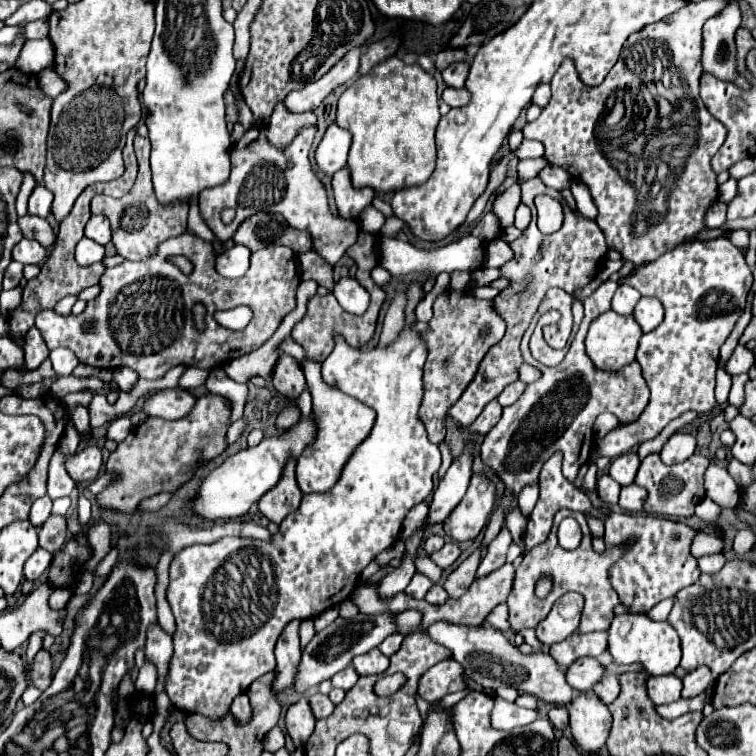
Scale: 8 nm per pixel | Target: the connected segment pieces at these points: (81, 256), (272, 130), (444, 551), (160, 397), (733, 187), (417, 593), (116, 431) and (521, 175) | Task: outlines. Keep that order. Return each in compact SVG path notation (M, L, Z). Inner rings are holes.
M83 237L79 243L77 243L77 249L75 249L75 259L79 265L93 265L97 261L101 261L105 257L105 249L103 245Z
M279 103L275 107L275 111L273 111L273 117L271 117L269 125L267 125L265 135L267 135L267 141L273 147L285 149L297 137L297 133L303 127L311 127L315 123L317 123L315 113L309 111L309 113L297 113L297 115L293 115L293 113L289 113L285 109L283 103Z
M447 543L445 547L441 547L439 551L435 551L435 553L431 553L429 557L435 561L435 565L439 565L441 569L447 569L449 565L453 565L455 563L455 559L461 555L461 551L459 551L459 547L455 545L455 543Z
M161 389L151 393L143 403L143 413L147 417L161 419L181 419L195 405L195 397L185 389Z
M729 179L727 183L723 183L719 187L719 199L723 199L725 203L731 201L735 197L735 193L737 193L737 181L735 179Z
M415 573L415 575L413 575L413 579L411 579L411 583L407 585L405 593L407 593L407 595L411 595L411 597L415 597L415 599L423 599L423 597L425 597L425 593L431 589L431 585L433 585L433 583L431 583L431 579L429 579L429 577Z
M121 415L121 417L117 417L117 419L111 421L111 425L107 429L107 439L113 439L113 441L121 443L131 433L131 429L133 429L133 425L131 425L129 417Z
M545 157L519 161L519 165L517 165L517 183L523 183L523 181L527 181L527 179L537 177L539 171L541 171L545 165L547 165L547 159L545 159Z

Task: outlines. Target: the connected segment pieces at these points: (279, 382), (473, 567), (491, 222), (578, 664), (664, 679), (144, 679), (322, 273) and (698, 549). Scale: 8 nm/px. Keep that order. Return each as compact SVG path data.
M281 355L277 359L273 373L271 373L271 383L277 391L289 397L297 397L307 387L303 369L291 355Z
M481 549L473 551L473 553L447 577L447 581L443 583L443 589L447 591L449 597L459 599L459 597L471 587L471 583L475 581L475 571L477 571L477 567L479 567L479 561L481 561Z
M487 211L487 213L481 217L481 221L473 227L471 233L473 233L477 239L481 239L481 241L491 241L491 239L495 239L495 237L501 237L501 229L499 229L497 217L495 217L491 211Z
M577 659L567 669L567 683L579 691L579 687L587 687L587 691L593 689L593 685L603 677L605 669L597 659Z
M661 675L647 679L647 693L655 705L671 703L681 697L681 679L675 675Z
M145 659L143 667L139 669L139 675L135 679L135 687L139 691L151 693L155 689L155 683L157 683L157 667L153 667L153 663L149 663L149 659Z
M313 249L299 255L299 273L301 279L313 279L323 287L333 289L333 267L323 257L319 257Z
M699 533L693 539L691 551L695 557L701 555L711 555L711 553L721 553L725 549L725 541L719 535L707 535L707 533Z

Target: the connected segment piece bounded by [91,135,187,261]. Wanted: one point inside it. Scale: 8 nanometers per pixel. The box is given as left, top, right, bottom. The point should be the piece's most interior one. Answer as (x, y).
(139, 223)

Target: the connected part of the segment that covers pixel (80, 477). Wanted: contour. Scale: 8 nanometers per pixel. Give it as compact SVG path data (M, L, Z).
M89 445L73 455L67 455L67 459L65 459L65 469L75 483L97 479L101 465L103 465L101 463L101 449L95 445Z

